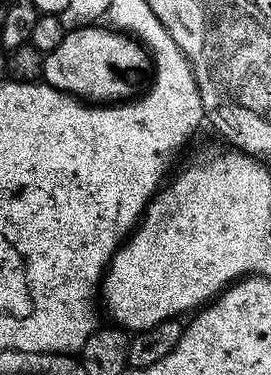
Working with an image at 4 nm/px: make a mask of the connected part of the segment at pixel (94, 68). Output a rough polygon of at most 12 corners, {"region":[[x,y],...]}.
{"region":[[107,24],[68,30],[42,81],[80,100],[130,100],[146,49]]}

